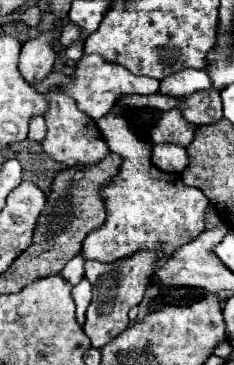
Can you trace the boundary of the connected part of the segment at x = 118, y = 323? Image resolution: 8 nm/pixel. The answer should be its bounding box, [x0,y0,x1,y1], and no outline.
[84,252,162,348]

